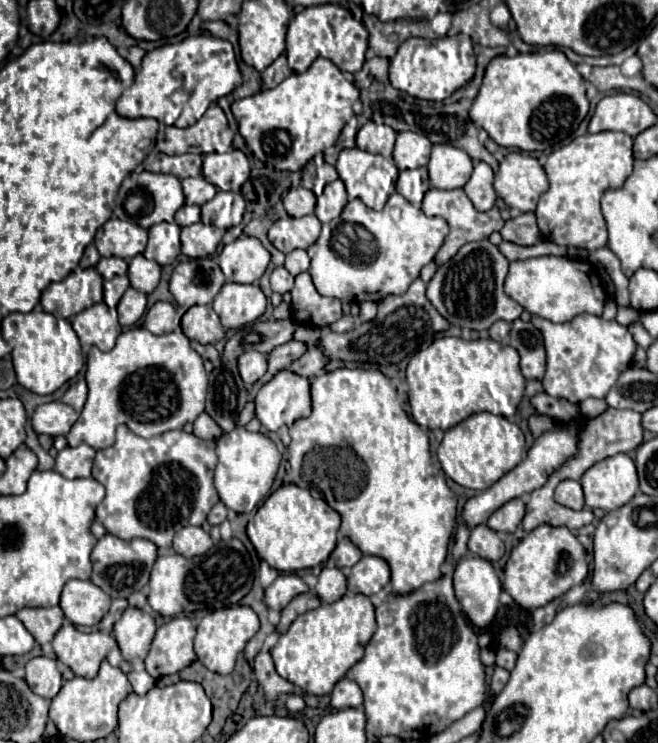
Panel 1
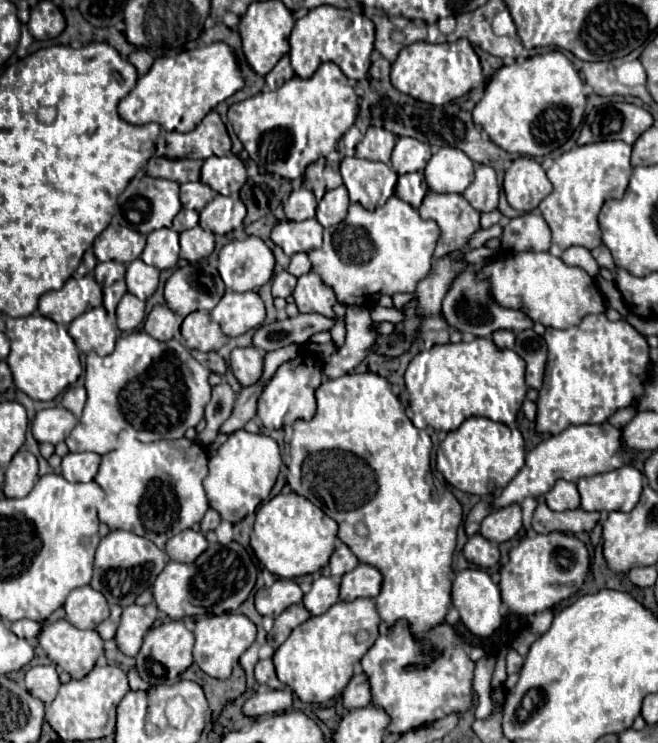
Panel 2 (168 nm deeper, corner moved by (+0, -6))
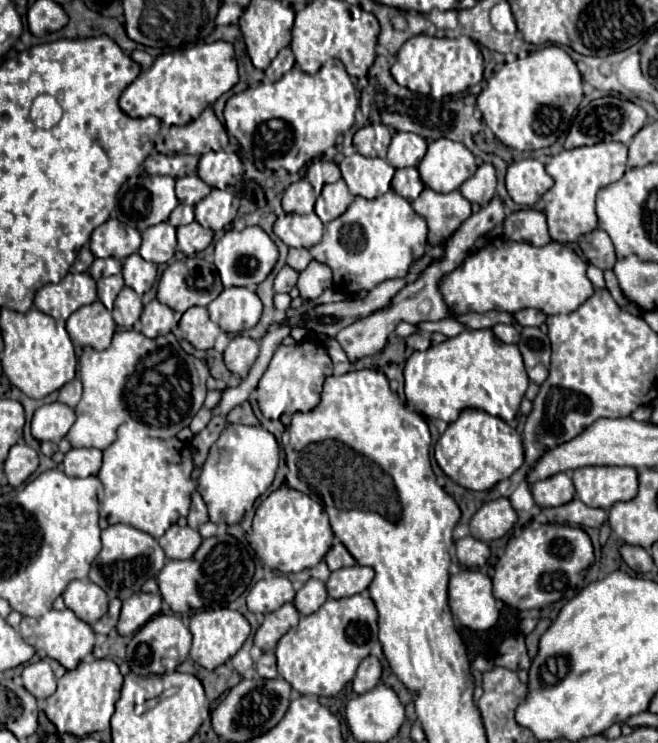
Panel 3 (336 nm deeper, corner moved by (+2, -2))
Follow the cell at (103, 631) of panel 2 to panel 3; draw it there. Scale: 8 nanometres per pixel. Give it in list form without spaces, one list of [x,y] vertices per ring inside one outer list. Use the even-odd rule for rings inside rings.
[[[114,598],[110,601],[110,610],[92,626],[96,634],[108,634],[116,624],[118,624],[122,601],[119,598]]]

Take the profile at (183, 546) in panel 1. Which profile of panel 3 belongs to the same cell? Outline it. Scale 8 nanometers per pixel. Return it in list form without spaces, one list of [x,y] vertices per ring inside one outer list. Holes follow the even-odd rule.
[[[174,524],[164,532],[164,536],[158,542],[164,548],[168,558],[172,558],[172,560],[188,560],[198,550],[198,546],[202,542],[202,536],[194,528]]]

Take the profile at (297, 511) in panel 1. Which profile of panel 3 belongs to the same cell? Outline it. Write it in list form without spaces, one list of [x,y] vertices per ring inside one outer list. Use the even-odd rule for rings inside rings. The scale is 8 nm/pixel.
[[[287,485],[280,486],[258,504],[252,531],[246,535],[246,540],[262,562],[282,574],[314,568],[330,550],[332,538],[334,534],[324,508],[310,496]]]

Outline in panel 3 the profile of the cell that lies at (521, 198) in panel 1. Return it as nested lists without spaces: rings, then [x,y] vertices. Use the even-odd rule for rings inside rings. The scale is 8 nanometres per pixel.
[[[524,158],[510,164],[506,172],[506,188],[510,198],[522,206],[534,206],[542,194],[552,188],[554,180],[546,174],[544,164],[536,158]]]

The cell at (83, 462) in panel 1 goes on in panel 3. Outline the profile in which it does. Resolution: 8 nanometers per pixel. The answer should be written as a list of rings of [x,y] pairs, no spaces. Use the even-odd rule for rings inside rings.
[[[72,448],[64,454],[64,472],[68,476],[86,478],[98,474],[102,466],[102,450],[96,448]]]

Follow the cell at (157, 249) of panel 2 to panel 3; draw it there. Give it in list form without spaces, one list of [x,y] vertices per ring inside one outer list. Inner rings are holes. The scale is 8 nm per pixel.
[[[162,222],[160,226],[150,226],[142,232],[142,246],[138,254],[154,264],[168,262],[176,252],[176,228],[172,228],[168,222]]]

